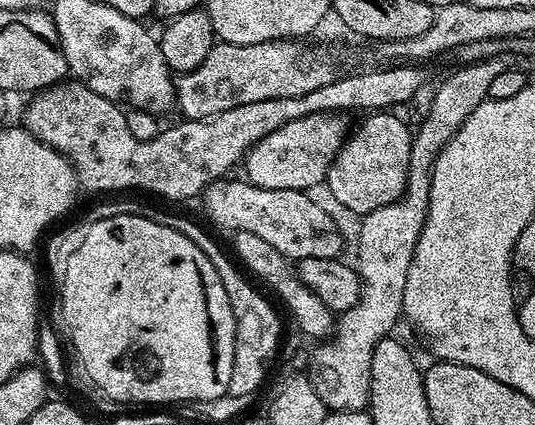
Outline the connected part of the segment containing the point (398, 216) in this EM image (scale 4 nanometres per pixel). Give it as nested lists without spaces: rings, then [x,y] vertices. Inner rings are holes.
[[[468,62],[454,67],[456,70],[440,84],[427,106],[427,115],[423,118],[419,130],[414,131],[411,139],[411,153],[407,159],[407,184],[403,195],[396,202],[385,204],[373,212],[362,215],[357,228],[363,231],[363,254],[373,254],[369,250],[377,248],[393,248],[393,260],[413,260],[413,252],[417,240],[423,231],[429,208],[429,192],[431,191],[431,170],[439,151],[465,124],[465,120],[488,99],[491,70],[478,62]],[[373,242],[373,248],[371,248]]]

